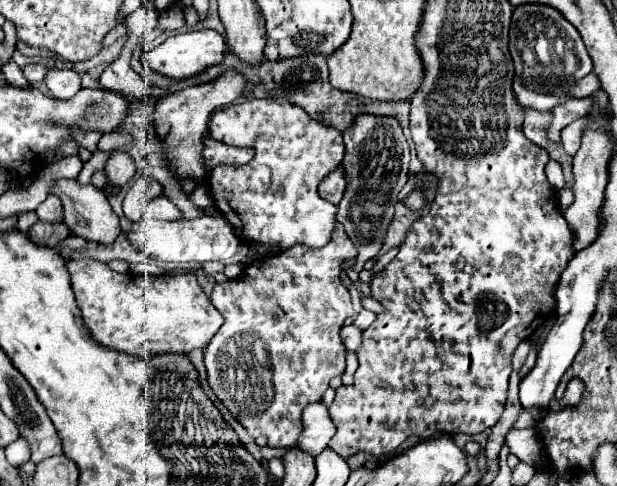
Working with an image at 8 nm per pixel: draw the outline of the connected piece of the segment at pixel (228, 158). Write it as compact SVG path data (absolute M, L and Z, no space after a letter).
M212 138L204 140L206 172L210 172L218 164L242 166L242 164L248 164L252 158L254 158L254 150L252 148L234 148L234 146L222 144L222 142L212 140Z

